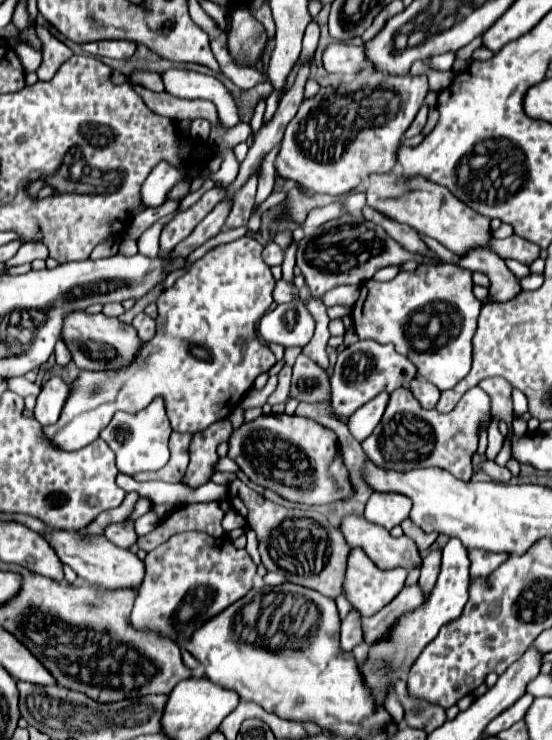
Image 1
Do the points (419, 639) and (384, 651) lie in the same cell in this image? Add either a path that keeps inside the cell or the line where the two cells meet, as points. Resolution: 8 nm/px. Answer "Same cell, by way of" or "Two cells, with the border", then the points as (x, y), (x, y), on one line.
Same cell, by way of (402, 644)

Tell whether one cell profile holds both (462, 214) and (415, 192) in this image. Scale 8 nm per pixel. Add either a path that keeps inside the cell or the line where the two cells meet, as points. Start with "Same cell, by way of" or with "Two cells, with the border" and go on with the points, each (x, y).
Same cell, by way of (420, 212), (412, 197)

